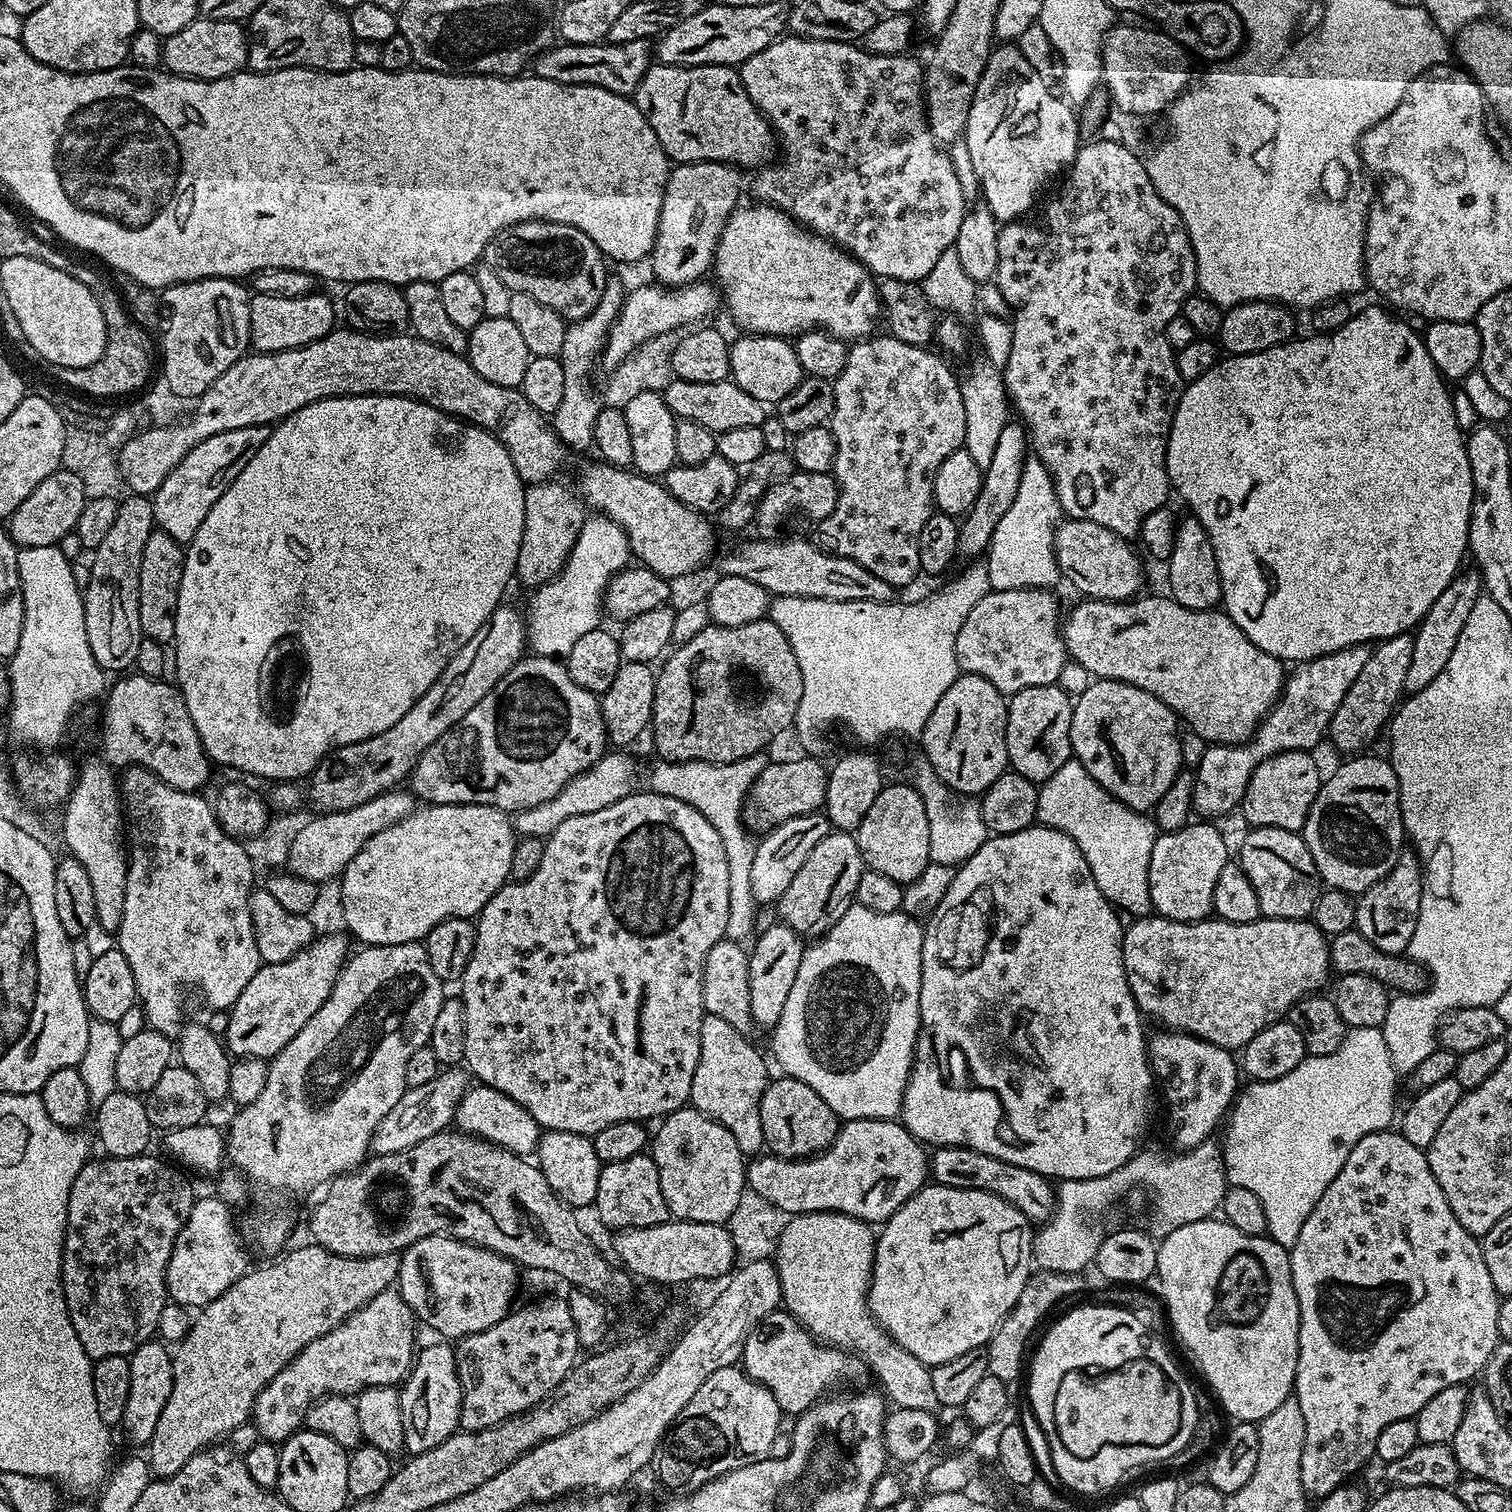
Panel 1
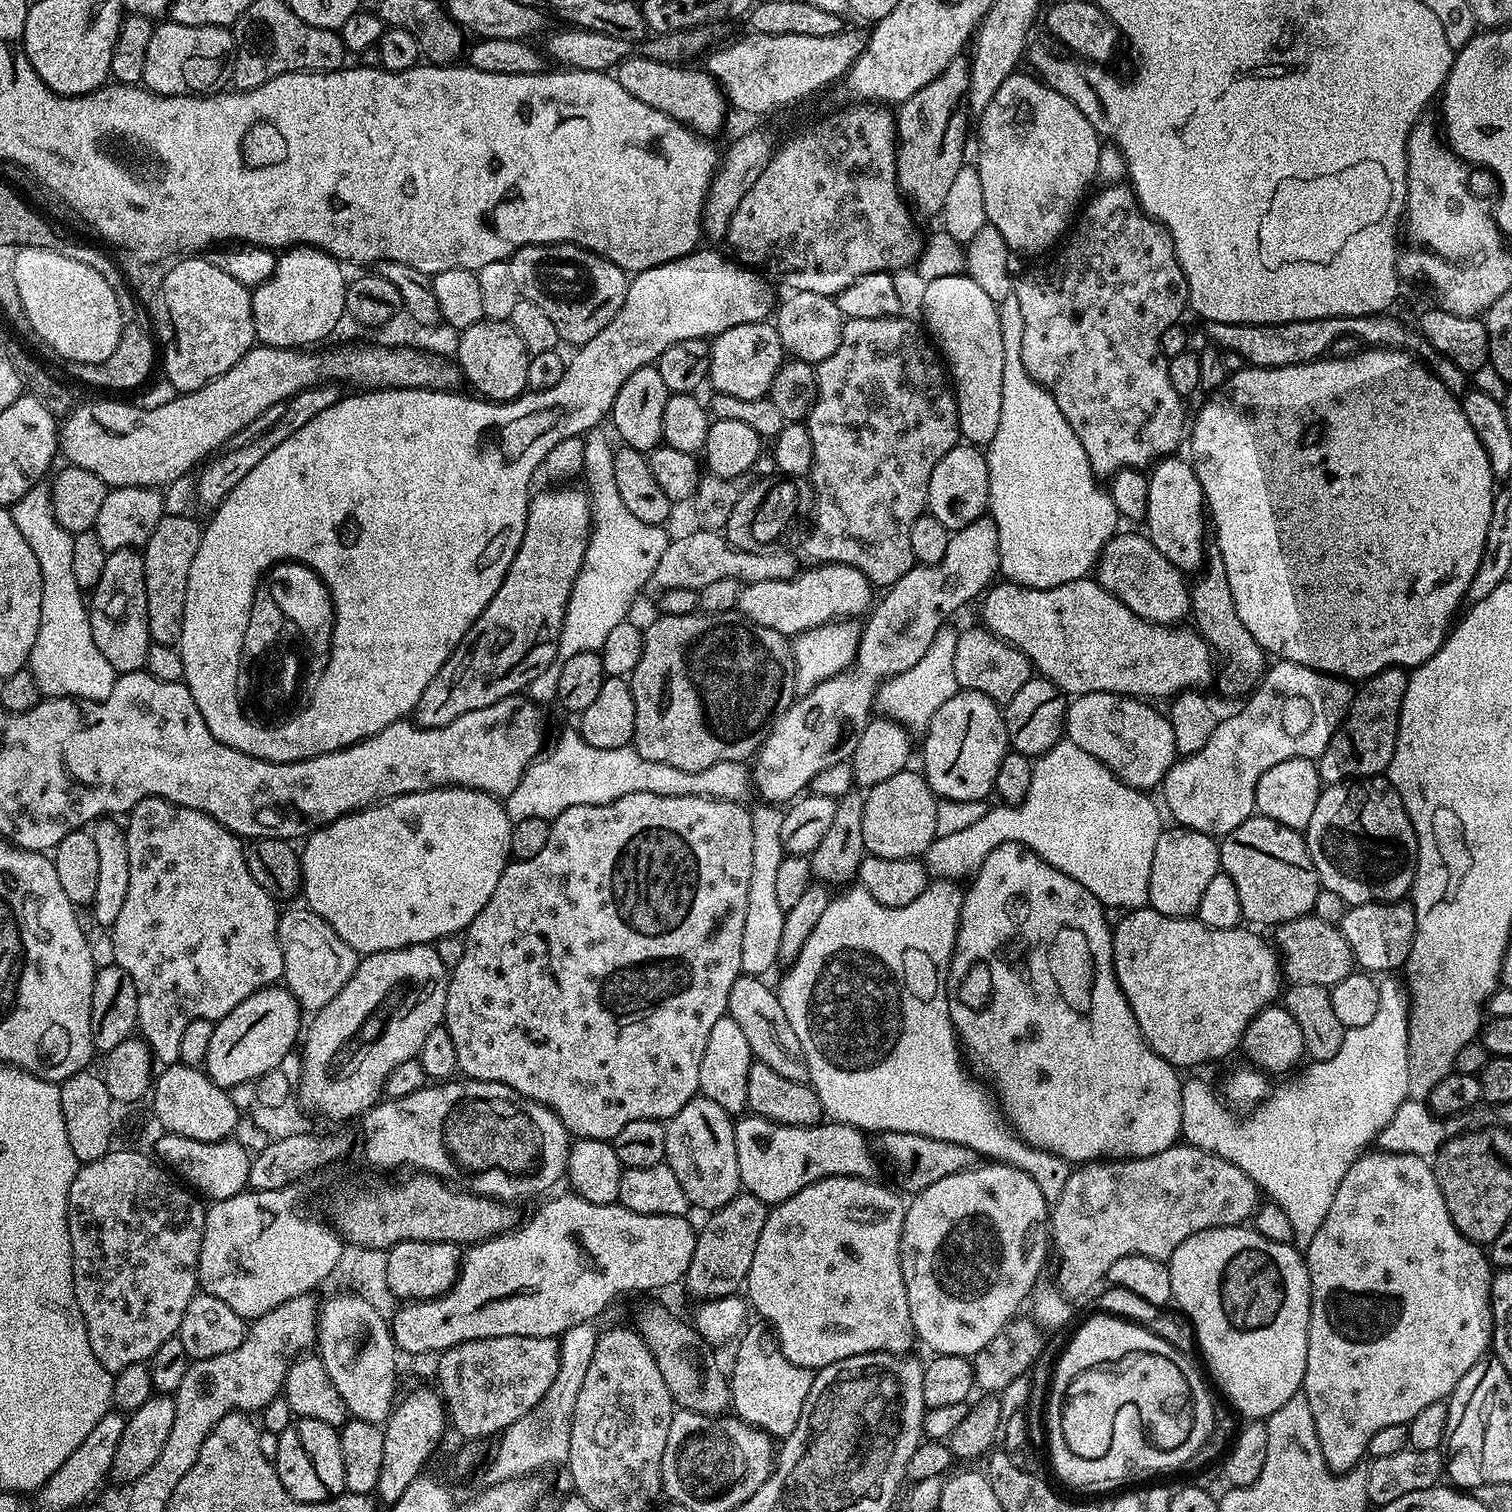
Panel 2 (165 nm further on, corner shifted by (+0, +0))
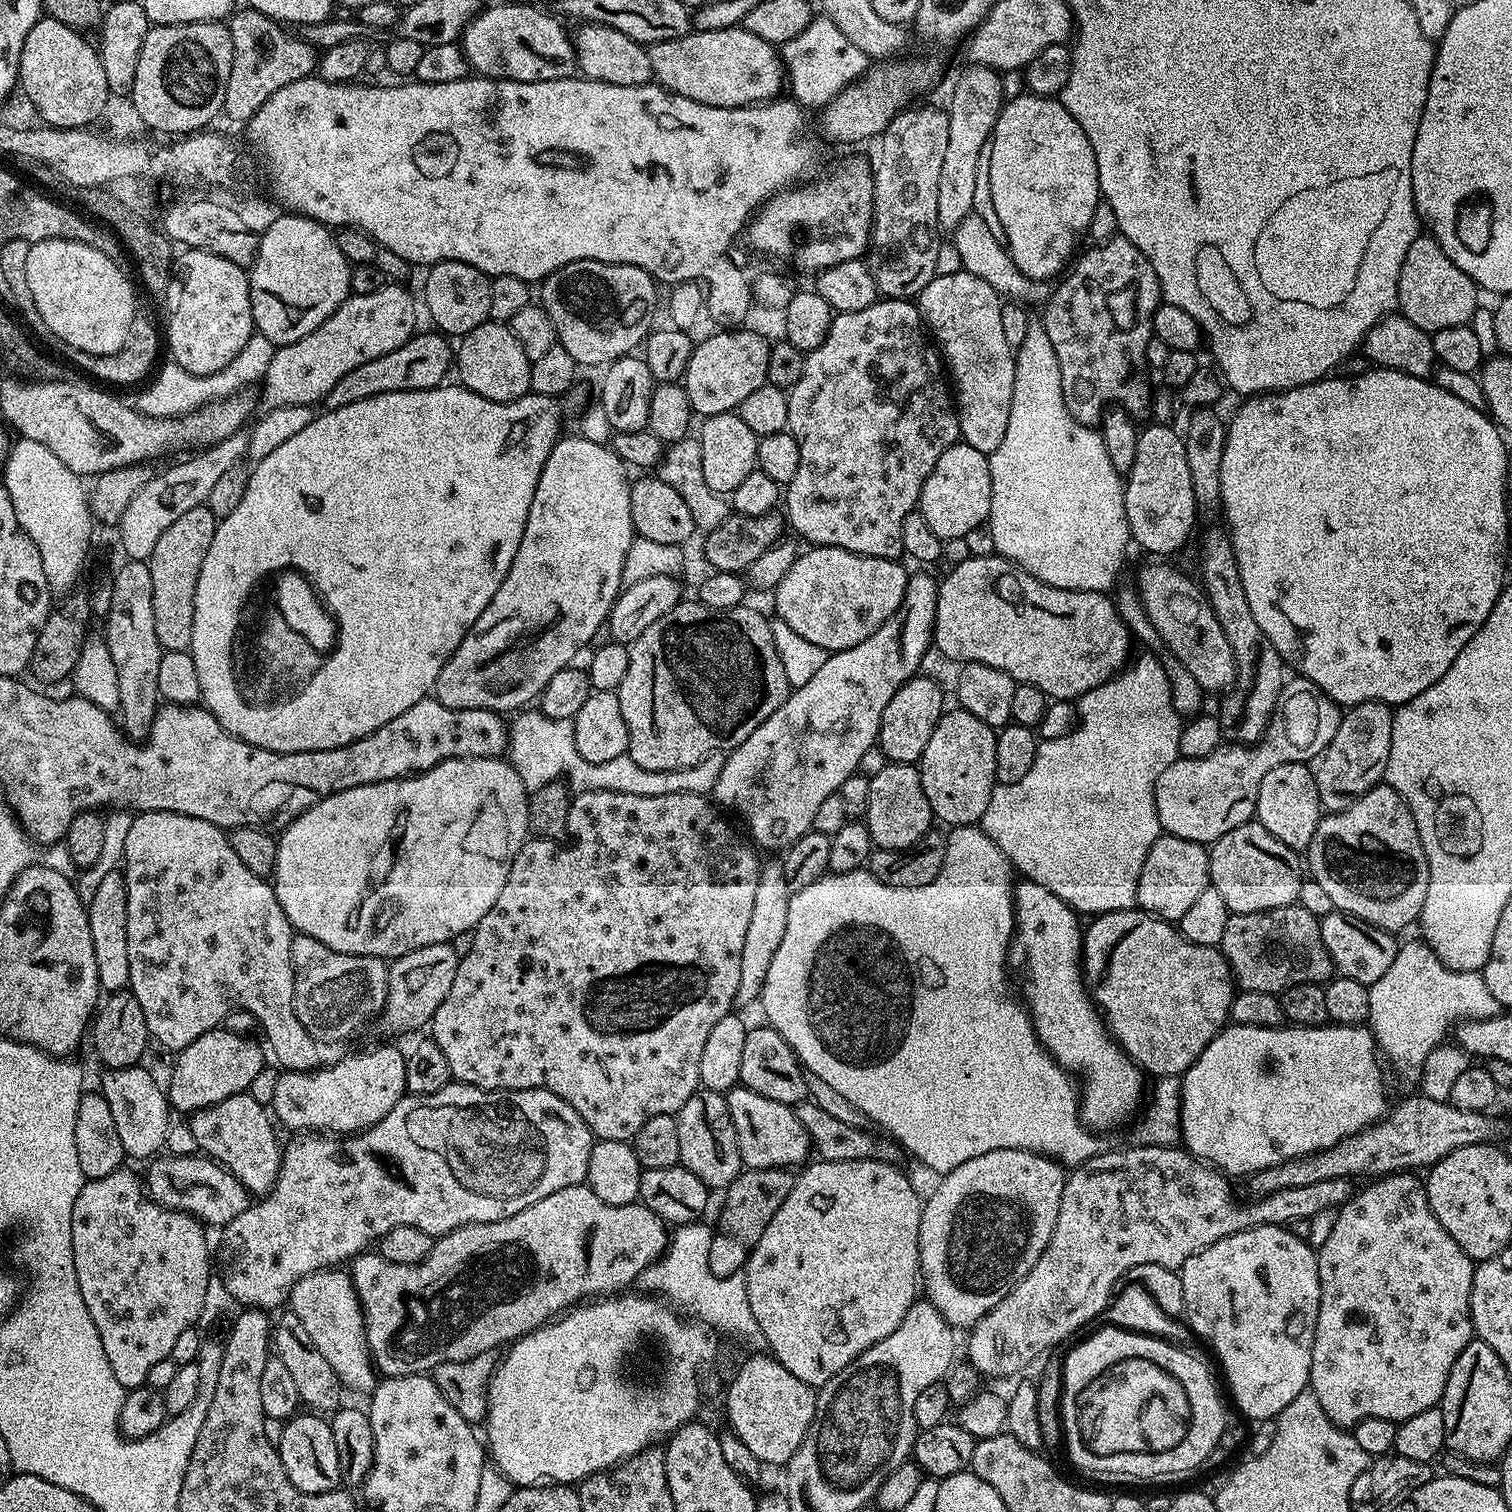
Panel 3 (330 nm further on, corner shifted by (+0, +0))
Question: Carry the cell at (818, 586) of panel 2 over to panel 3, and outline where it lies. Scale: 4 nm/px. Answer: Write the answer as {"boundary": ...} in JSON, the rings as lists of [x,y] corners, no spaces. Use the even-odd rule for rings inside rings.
{"boundary":[[[812,546],[807,549],[809,552],[801,551],[797,555],[794,566],[786,570],[786,576],[774,589],[776,596],[775,615],[790,630],[795,630],[798,638],[806,638],[806,642],[814,642],[825,653],[841,652],[850,646],[858,646],[878,626],[882,626],[902,606],[902,598],[906,594],[908,585],[909,569],[903,568],[900,560],[887,560],[877,556],[866,554],[854,554],[850,550],[841,548],[821,548]]]}

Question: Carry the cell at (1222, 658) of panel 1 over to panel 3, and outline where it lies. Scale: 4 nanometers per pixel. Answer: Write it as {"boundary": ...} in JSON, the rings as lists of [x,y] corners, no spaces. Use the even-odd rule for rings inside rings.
{"boundary":[[[999,554],[991,555],[972,556],[969,560],[954,565],[952,573],[944,581],[942,579],[939,581],[936,589],[936,625],[932,631],[935,651],[940,651],[948,660],[960,660],[961,665],[982,662],[986,666],[994,666],[994,670],[1002,670],[1006,674],[1010,674],[1010,678],[1015,680],[1017,684],[1029,684],[1038,690],[1042,690],[1044,695],[1052,700],[1069,702],[1079,701],[1080,697],[1085,696],[1090,690],[1094,690],[1111,680],[1129,663],[1128,651],[1132,648],[1132,636],[1128,633],[1123,618],[1116,613],[1116,604],[1111,600],[1111,595],[1103,592],[1079,592],[1078,590],[1055,588],[1049,584],[1044,584],[1038,578],[1034,578],[1029,572],[1023,572],[1011,560],[1006,560]]]}

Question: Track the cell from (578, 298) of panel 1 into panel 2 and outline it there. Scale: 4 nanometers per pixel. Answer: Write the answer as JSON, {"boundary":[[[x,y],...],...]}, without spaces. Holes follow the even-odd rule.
{"boundary":[[[531,244],[522,246],[513,256],[509,256],[508,265],[514,283],[518,286],[521,297],[535,302],[539,308],[554,321],[561,341],[566,345],[579,346],[590,342],[622,310],[622,302],[626,302],[628,293],[629,273],[610,262],[605,256],[599,256],[580,248],[577,244]]]}

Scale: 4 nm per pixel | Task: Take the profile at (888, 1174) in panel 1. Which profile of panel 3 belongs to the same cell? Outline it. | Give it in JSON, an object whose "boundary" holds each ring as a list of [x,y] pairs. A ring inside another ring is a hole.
{"boundary":[[[737,1086],[726,1093],[730,1118],[738,1138],[740,1163],[745,1169],[782,1168],[795,1169],[795,1164],[803,1165],[813,1151],[812,1139],[806,1134],[806,1126],[798,1122],[795,1111],[782,1102],[773,1102],[754,1094],[749,1088]]]}

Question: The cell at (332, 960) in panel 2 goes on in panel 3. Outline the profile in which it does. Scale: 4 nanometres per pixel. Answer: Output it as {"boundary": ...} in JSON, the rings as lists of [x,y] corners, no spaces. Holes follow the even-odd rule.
{"boundary":[[[293,935],[290,958],[294,970],[296,1013],[306,1030],[321,1045],[356,1036],[384,1011],[388,997],[388,964],[378,956],[355,956],[330,950],[316,938]]]}

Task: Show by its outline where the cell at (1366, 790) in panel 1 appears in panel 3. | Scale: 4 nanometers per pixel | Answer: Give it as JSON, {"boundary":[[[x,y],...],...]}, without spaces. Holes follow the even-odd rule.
{"boundary":[[[1384,782],[1377,784],[1375,788],[1371,788],[1370,791],[1359,796],[1353,804],[1346,806],[1346,810],[1321,815],[1318,826],[1314,830],[1314,838],[1310,842],[1308,849],[1306,849],[1306,868],[1307,871],[1308,868],[1312,871],[1309,872],[1311,879],[1316,880],[1318,886],[1326,889],[1326,894],[1330,897],[1330,902],[1335,911],[1357,916],[1359,920],[1370,922],[1374,926],[1378,926],[1382,930],[1393,934],[1400,934],[1400,931],[1402,931],[1407,924],[1415,925],[1417,921],[1419,921],[1422,902],[1426,902],[1426,886],[1430,886],[1430,866],[1426,862],[1426,854],[1420,841],[1418,826],[1414,822],[1414,814],[1406,806],[1404,799]]]}

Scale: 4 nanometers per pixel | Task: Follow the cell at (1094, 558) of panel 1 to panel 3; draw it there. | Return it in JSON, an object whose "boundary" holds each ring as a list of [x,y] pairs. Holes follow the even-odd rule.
{"boundary":[[[1152,562],[1156,564],[1148,564],[1140,573],[1136,576],[1136,588],[1140,591],[1140,604],[1144,607],[1144,612],[1148,615],[1148,620],[1152,623],[1152,628],[1165,640],[1167,651],[1174,654],[1174,658],[1178,658],[1178,662],[1182,662],[1182,666],[1186,666],[1186,670],[1190,670],[1190,674],[1194,677],[1200,688],[1203,688],[1205,693],[1212,694],[1212,692],[1217,692],[1217,694],[1223,694],[1236,683],[1236,663],[1234,662],[1234,650],[1230,650],[1230,642],[1226,642],[1226,634],[1222,634],[1222,626],[1218,622],[1218,618],[1214,614],[1214,610],[1210,606],[1207,596],[1204,595],[1201,585],[1197,583],[1195,579],[1191,580],[1190,577],[1186,576],[1184,573],[1179,572],[1176,568],[1171,568],[1168,562]]]}

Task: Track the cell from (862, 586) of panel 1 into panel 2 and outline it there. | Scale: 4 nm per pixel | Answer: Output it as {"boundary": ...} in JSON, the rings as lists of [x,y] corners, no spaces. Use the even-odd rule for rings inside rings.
{"boundary":[[[695,531],[688,532],[677,540],[676,537],[669,539],[666,551],[663,552],[662,559],[658,561],[658,566],[648,583],[651,591],[663,594],[681,588],[699,592],[701,588],[710,586],[710,582],[718,582],[722,578],[734,578],[739,580],[741,585],[789,580],[798,571],[798,565],[791,551],[756,554],[732,547],[728,544],[726,536],[720,532]]]}

